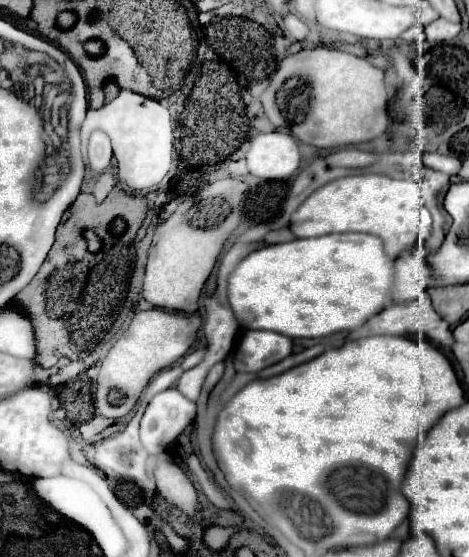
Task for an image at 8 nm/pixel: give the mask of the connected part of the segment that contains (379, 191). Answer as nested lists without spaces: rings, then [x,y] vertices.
[[[351,175],[325,183],[313,191],[291,215],[295,237],[319,237],[329,233],[359,231],[377,235],[385,243],[385,255],[397,259],[403,251],[421,243],[431,233],[431,213],[425,207],[415,181],[391,179],[387,175]]]

